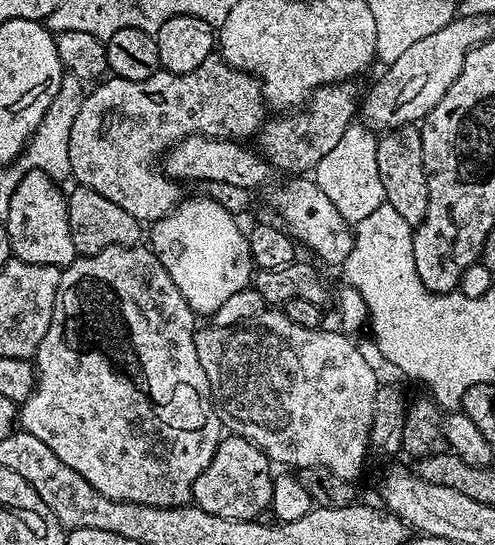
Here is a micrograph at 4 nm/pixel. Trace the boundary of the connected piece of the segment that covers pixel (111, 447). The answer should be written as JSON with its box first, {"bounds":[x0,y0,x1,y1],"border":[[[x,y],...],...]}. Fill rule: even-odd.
{"bounds":[18,244,222,508],"border":[[[119,244],[106,246],[93,256],[77,255],[73,264],[63,269],[58,282],[58,294],[54,298],[54,314],[50,318],[50,330],[46,330],[46,338],[38,346],[34,357],[36,369],[36,389],[19,405],[18,424],[21,429],[34,438],[42,438],[70,470],[78,470],[98,494],[106,494],[106,498],[114,498],[118,502],[138,502],[142,506],[158,506],[159,508],[183,508],[191,505],[196,490],[196,479],[206,466],[210,466],[210,458],[214,458],[216,447],[222,439],[222,425],[216,407],[212,405],[210,382],[206,378],[206,370],[198,362],[198,350],[194,346],[194,338],[198,327],[197,313],[193,312],[186,298],[174,286],[174,278],[166,274],[166,266],[157,258],[156,253],[148,246]]]}

